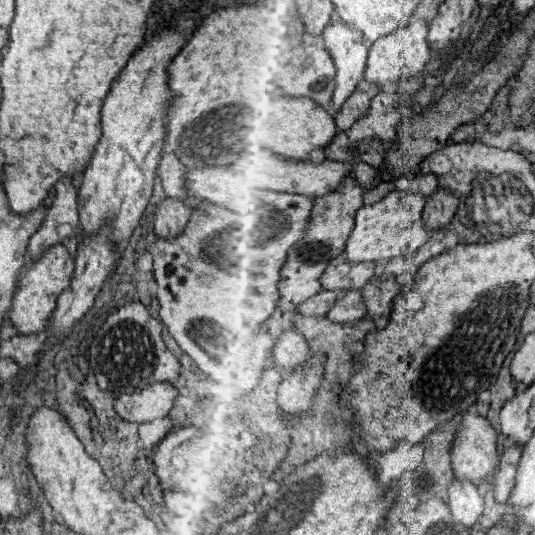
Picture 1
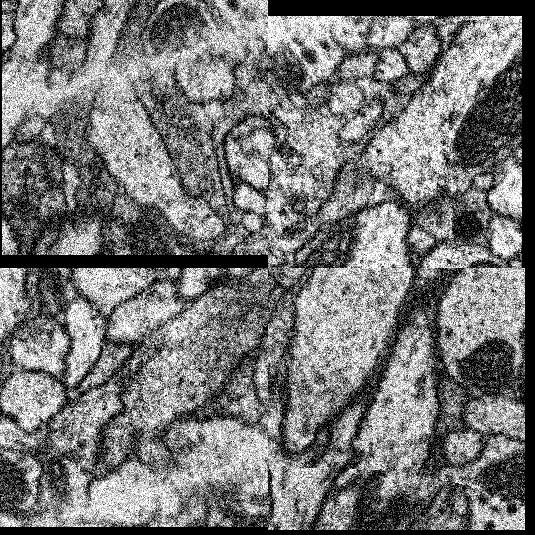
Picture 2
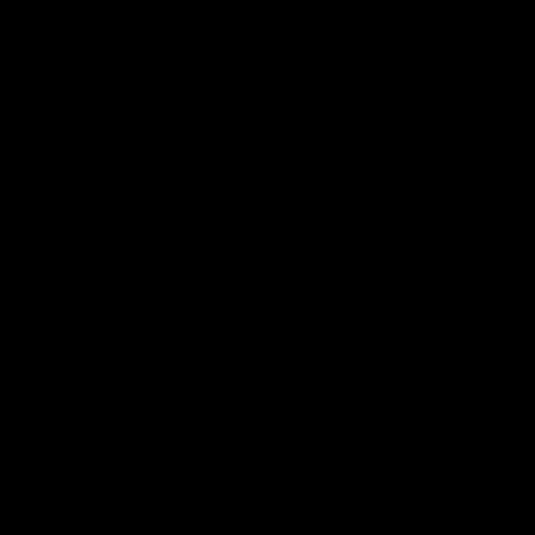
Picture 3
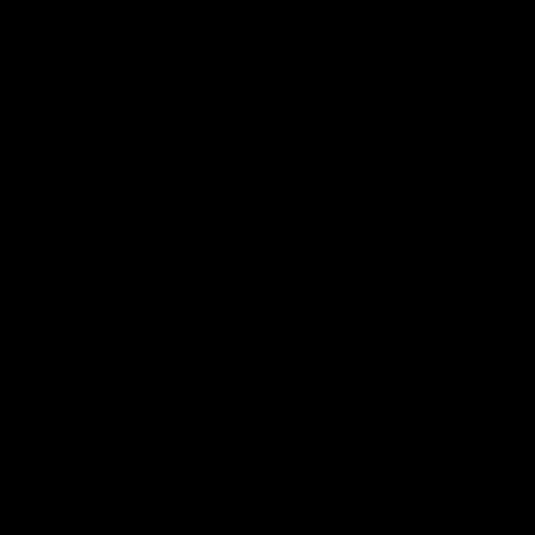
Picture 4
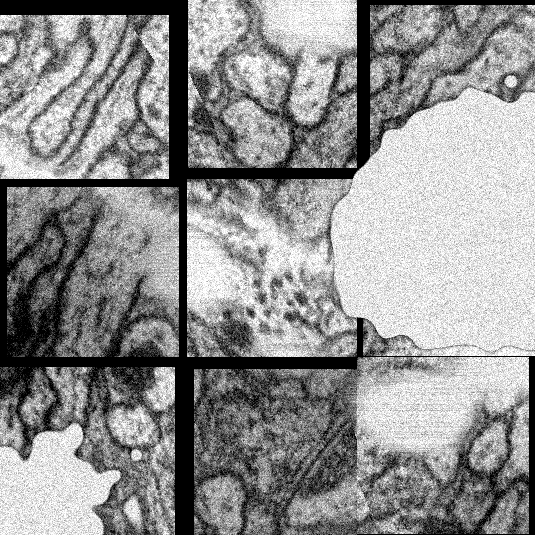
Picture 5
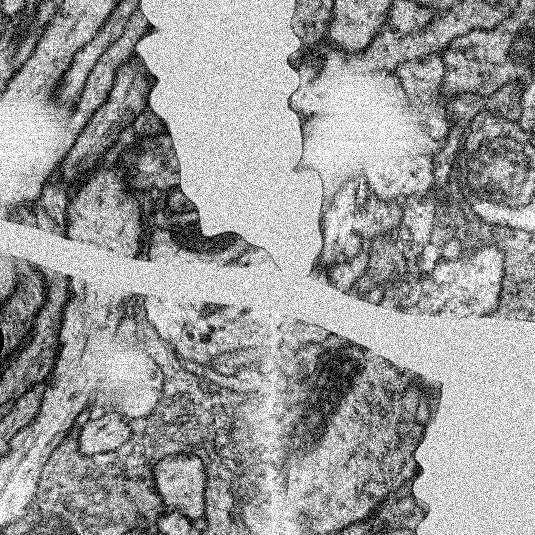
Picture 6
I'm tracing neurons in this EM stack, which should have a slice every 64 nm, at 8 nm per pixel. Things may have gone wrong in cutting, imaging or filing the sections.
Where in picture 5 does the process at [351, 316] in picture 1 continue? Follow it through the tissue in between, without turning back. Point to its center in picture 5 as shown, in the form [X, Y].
[335, 321]

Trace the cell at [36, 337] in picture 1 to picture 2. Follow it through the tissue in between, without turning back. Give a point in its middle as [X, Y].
[65, 51]

